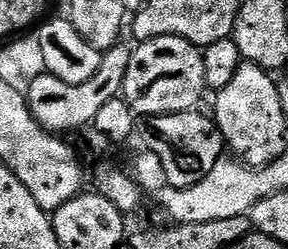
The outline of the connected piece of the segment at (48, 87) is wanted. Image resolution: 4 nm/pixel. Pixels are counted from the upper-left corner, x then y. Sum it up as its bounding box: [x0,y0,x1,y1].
[27,45,130,133]

